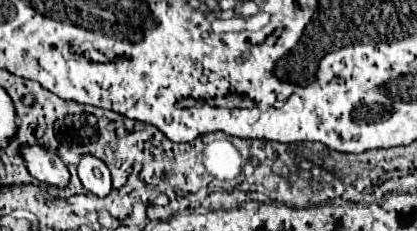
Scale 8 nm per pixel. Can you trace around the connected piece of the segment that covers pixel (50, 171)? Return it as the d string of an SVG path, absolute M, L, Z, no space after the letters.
M26 146L26 148L22 148L22 156L28 164L30 174L38 182L44 182L44 184L50 184L56 188L68 186L70 172L68 172L66 164L50 150L44 150L42 146Z

